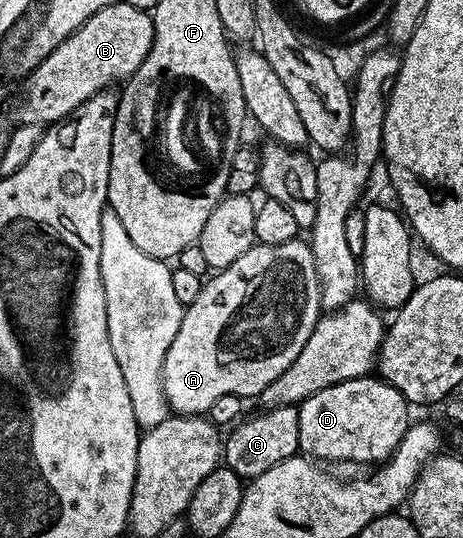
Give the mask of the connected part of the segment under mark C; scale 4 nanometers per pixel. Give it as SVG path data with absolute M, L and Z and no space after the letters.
M279 405L273 409L264 409L261 414L261 417L250 418L249 416L241 420L231 430L233 433L229 437L227 434L222 445L223 464L233 469L242 479L251 479L262 475L262 471L270 471L270 467L282 463L282 459L297 456L300 448L300 436L298 435L300 411L297 406Z

